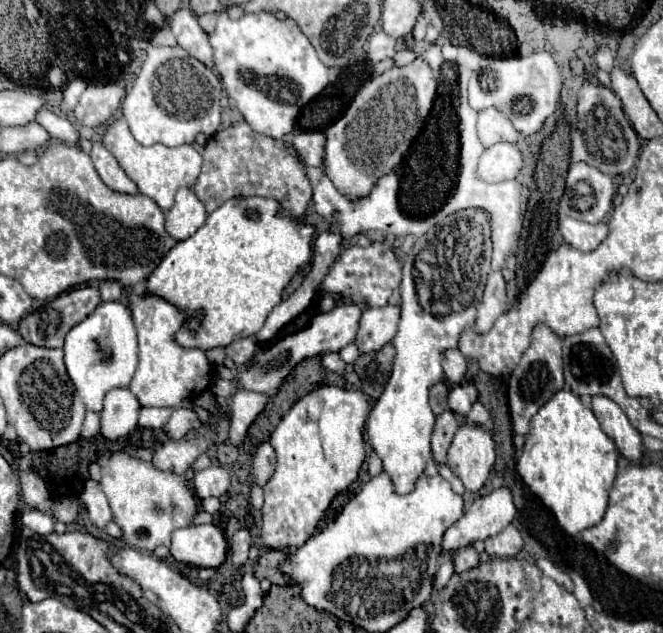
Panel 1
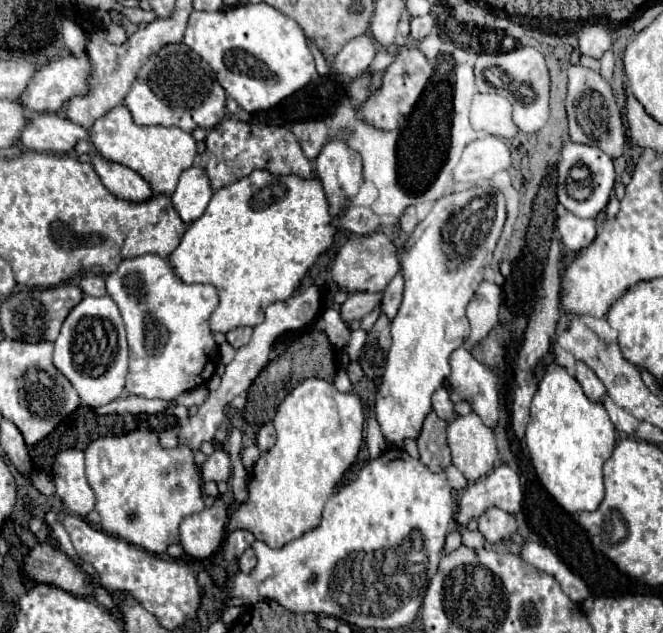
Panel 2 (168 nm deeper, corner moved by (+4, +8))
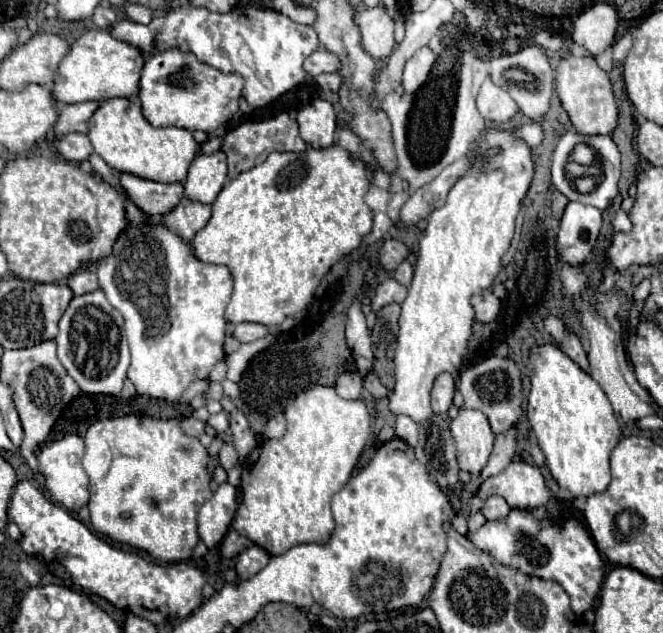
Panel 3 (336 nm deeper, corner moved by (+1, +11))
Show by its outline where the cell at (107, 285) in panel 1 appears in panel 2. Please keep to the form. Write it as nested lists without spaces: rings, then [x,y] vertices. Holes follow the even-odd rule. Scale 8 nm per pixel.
[[[86,275],[86,277],[80,279],[80,289],[82,289],[84,295],[102,297],[102,295],[106,295],[104,277],[100,277],[100,275]]]

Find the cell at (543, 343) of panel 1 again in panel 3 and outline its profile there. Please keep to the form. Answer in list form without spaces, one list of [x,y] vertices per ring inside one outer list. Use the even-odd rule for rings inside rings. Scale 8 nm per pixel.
[[[511,426],[507,432],[501,432],[495,436],[495,448],[493,448],[493,454],[489,458],[489,464],[483,468],[481,472],[481,478],[489,478],[489,476],[495,476],[497,472],[505,470],[515,452],[517,452],[517,444],[519,444],[519,430],[517,426]]]

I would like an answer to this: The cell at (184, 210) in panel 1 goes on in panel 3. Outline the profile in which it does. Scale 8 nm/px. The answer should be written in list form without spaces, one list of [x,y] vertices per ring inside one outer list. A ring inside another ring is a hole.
[[[223,152],[201,154],[189,166],[189,174],[183,184],[185,196],[193,202],[211,204],[221,192],[225,180],[227,180],[227,162]]]

